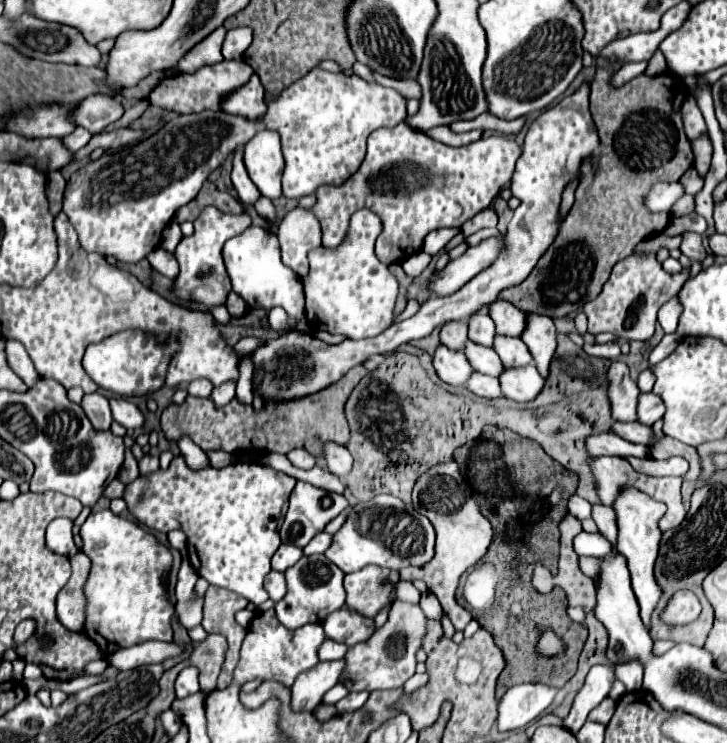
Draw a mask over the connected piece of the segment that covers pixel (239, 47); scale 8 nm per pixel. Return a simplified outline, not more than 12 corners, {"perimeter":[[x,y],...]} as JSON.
{"perimeter":[[252,29],[228,31],[224,59],[242,57],[252,43]]}

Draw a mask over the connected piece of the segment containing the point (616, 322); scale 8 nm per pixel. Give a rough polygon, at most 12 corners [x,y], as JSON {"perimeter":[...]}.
{"perimeter":[[654,253],[618,261],[584,305],[588,333],[648,341],[688,269]]}

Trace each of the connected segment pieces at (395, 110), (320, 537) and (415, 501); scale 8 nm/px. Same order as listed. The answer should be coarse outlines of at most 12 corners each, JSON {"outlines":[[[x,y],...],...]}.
{"outlines":[[[312,69],[268,101],[288,199],[342,185],[406,99]],[[318,533],[302,551],[324,553],[330,545],[328,533]],[[454,461],[418,477],[412,505],[436,531],[436,553],[400,579],[424,581],[454,627],[462,573],[494,531]]]}

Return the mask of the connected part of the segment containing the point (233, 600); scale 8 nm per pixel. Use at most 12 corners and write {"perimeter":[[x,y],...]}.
{"perimeter":[[210,585],[202,625],[228,641],[218,687],[230,685],[246,635],[234,613],[246,599]]}

